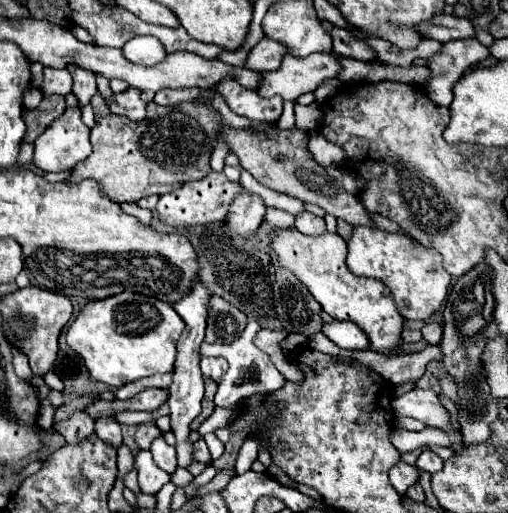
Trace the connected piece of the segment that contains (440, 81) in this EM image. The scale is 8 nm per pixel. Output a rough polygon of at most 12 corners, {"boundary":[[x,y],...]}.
{"boundary":[[478,39],[444,43],[424,91],[448,107],[460,75],[488,57]]}

